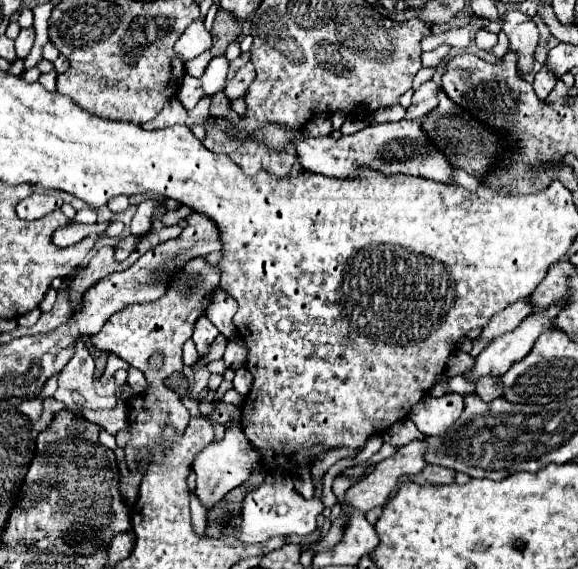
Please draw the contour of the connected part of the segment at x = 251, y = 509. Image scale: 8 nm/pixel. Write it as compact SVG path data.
M271 471L265 475L265 481L251 489L241 501L241 525L223 525L221 533L239 539L245 545L263 543L273 535L309 535L317 527L317 517L323 513L325 505L319 497L311 497L309 501L299 495L293 487L293 481L287 473Z

